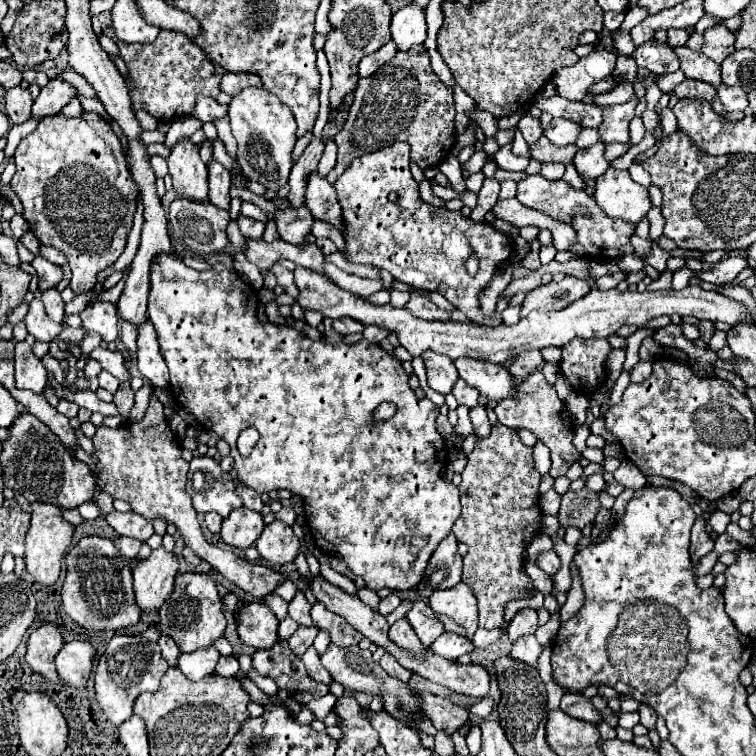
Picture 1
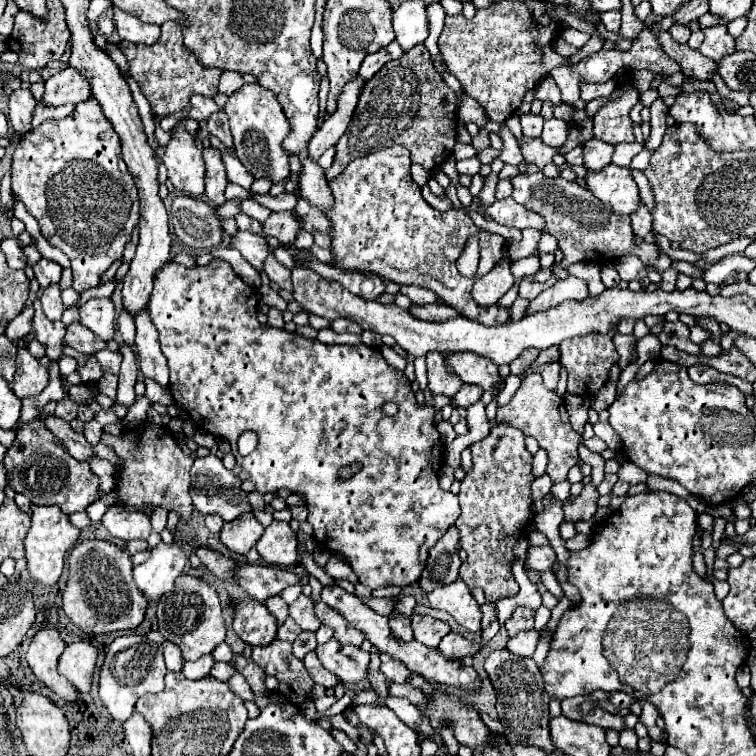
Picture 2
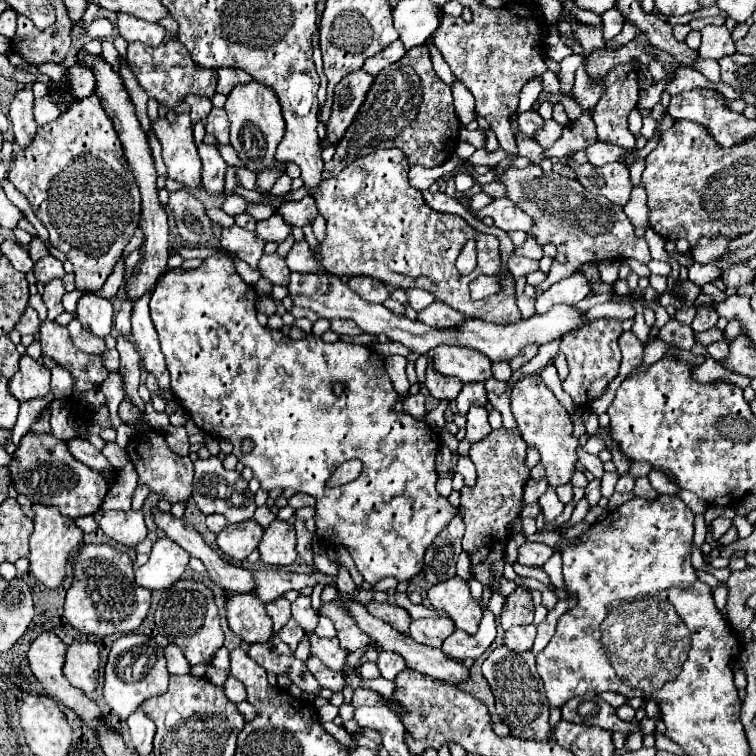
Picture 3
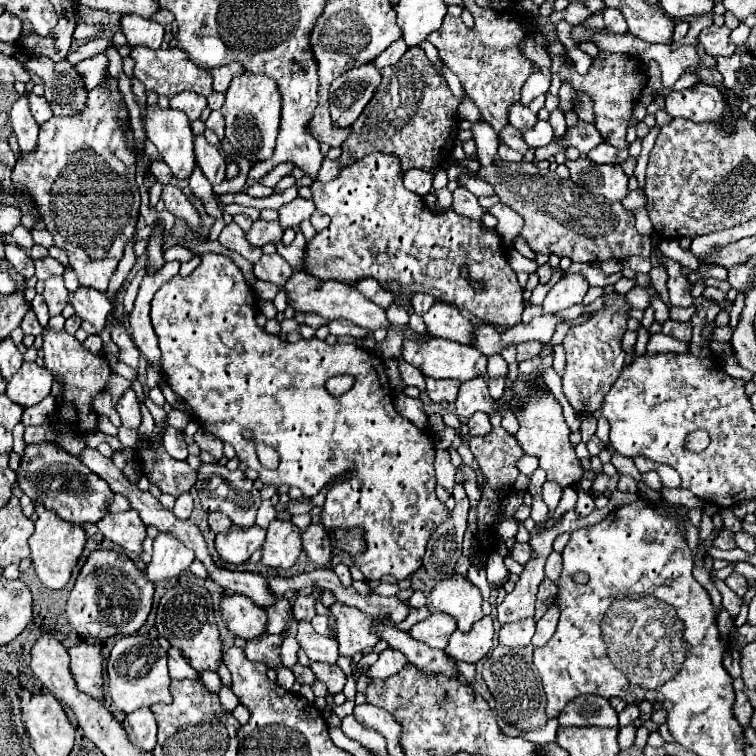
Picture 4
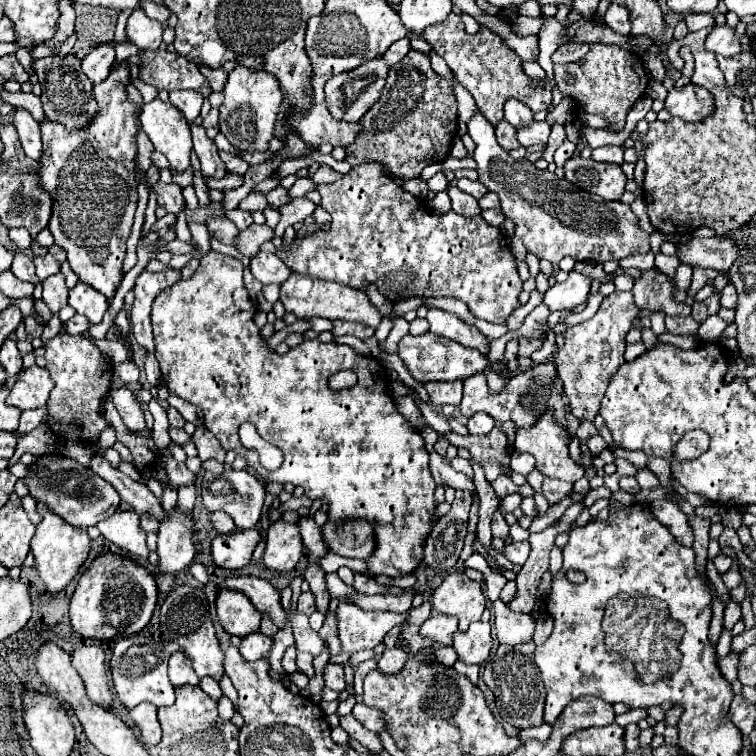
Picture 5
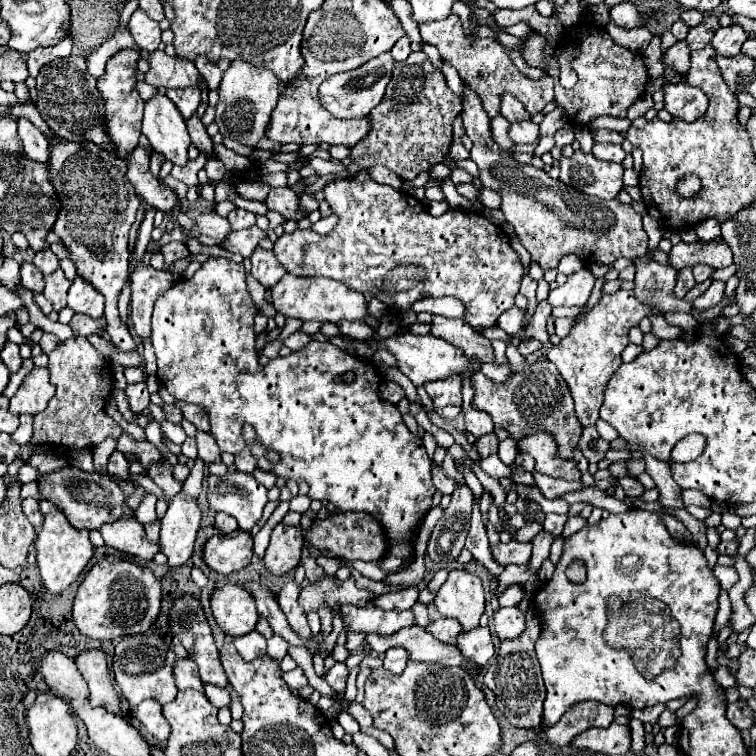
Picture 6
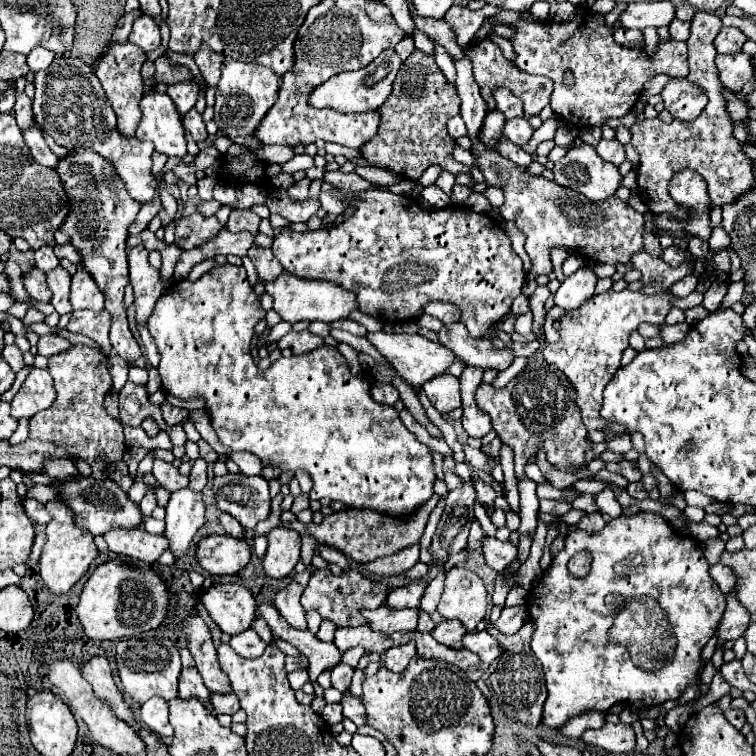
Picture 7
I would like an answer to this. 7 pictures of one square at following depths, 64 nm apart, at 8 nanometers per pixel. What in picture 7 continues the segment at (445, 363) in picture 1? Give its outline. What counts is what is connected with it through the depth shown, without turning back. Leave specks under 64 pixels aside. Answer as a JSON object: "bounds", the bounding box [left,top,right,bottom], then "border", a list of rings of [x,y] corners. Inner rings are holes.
{"bounds":[422,376,460,414],"border":[[[436,376],[434,380],[428,380],[428,384],[424,384],[422,390],[432,402],[432,406],[442,414],[448,414],[460,406],[460,384],[454,376]]]}

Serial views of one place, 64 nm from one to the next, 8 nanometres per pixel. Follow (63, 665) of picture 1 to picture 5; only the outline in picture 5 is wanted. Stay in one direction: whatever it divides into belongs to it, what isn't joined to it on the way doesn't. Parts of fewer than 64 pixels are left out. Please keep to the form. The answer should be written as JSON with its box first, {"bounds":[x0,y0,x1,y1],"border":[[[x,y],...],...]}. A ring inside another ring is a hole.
{"bounds":[72,646,112,708],"border":[[[82,646],[72,654],[72,666],[84,680],[88,698],[104,708],[112,708],[112,692],[104,668],[104,652],[100,646]]]}

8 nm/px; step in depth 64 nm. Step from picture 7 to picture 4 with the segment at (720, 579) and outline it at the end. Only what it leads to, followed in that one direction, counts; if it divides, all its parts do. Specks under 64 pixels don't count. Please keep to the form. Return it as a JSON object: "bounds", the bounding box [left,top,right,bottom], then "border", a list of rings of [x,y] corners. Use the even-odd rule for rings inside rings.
{"bounds":[724,572,748,598],"border":[[[734,572],[734,574],[730,574],[724,582],[726,582],[726,586],[728,586],[730,590],[734,590],[740,598],[742,598],[742,596],[746,594],[746,590],[748,590],[746,578],[744,578],[744,576],[740,576],[740,574],[736,574],[736,572]]]}

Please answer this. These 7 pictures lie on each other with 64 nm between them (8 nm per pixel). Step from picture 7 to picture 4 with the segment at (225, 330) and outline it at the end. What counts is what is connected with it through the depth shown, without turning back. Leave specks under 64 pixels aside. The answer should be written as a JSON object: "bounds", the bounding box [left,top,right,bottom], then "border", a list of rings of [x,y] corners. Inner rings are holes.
{"bounds":[152,252,448,580],"border":[[[208,252],[208,254],[202,256],[200,266],[188,278],[176,276],[168,284],[164,284],[156,292],[156,296],[152,300],[152,326],[154,326],[154,332],[158,336],[158,346],[160,346],[160,352],[162,352],[162,370],[164,370],[168,386],[188,406],[192,406],[194,418],[200,422],[200,426],[204,430],[212,432],[222,442],[232,444],[234,450],[236,450],[236,454],[238,454],[238,458],[244,458],[240,462],[244,462],[248,468],[258,470],[260,480],[264,484],[298,486],[304,496],[316,496],[324,486],[328,486],[324,510],[322,510],[322,524],[324,524],[326,530],[354,528],[354,526],[358,526],[358,528],[362,528],[366,532],[364,534],[364,538],[366,538],[366,552],[362,552],[360,556],[354,556],[356,558],[356,566],[362,570],[362,574],[366,576],[366,580],[380,580],[386,574],[394,576],[396,580],[408,578],[410,574],[414,574],[422,566],[422,556],[424,556],[424,550],[426,550],[426,544],[428,544],[428,536],[444,520],[444,516],[448,516],[448,510],[444,508],[444,504],[434,494],[434,488],[436,488],[436,476],[434,476],[434,442],[430,440],[430,436],[424,430],[416,428],[410,420],[406,420],[404,416],[400,416],[394,410],[392,390],[390,390],[390,384],[388,384],[388,378],[386,378],[386,372],[384,372],[384,362],[382,362],[380,356],[374,356],[374,354],[370,356],[370,352],[366,352],[366,350],[362,350],[362,348],[358,348],[354,344],[334,344],[334,346],[330,346],[330,344],[326,344],[324,340],[318,340],[318,338],[300,340],[296,344],[280,342],[278,336],[266,334],[264,328],[260,328],[256,324],[255,317],[257,312],[258,306],[256,306],[255,294],[252,292],[252,288],[246,284],[240,268],[228,256],[224,256],[224,254],[212,254],[212,252]],[[338,374],[352,374],[356,378],[356,382],[354,382],[352,390],[348,390],[346,394],[342,394],[342,396],[336,398],[336,396],[332,396],[326,390],[324,384],[326,384],[326,380],[330,376],[338,376]],[[242,428],[254,430],[254,442],[248,442],[248,440],[242,438]],[[256,442],[264,442],[268,446],[274,446],[280,452],[282,462],[280,462],[278,470],[266,470],[258,462]]]}

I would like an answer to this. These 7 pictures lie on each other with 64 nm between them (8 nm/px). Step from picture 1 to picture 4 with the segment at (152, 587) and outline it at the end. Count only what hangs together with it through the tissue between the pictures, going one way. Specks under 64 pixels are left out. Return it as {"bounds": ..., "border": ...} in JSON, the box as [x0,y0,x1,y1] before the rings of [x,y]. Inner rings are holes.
{"bounds":[146,532,194,582],"border":[[[160,532],[154,540],[154,554],[152,562],[146,568],[146,578],[150,582],[162,582],[180,576],[184,570],[190,568],[194,560],[194,552],[188,550],[178,538],[168,532]]]}

